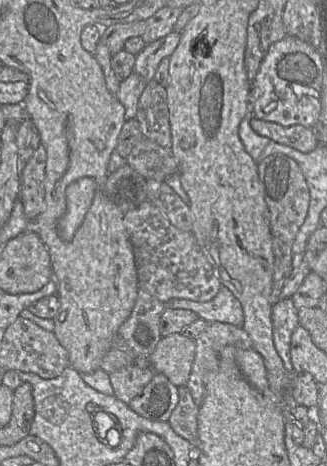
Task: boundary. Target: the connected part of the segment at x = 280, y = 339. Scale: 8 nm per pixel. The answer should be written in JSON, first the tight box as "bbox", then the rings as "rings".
{"bbox":[271,298,298,372],"rings":[[[291,298],[280,299],[271,312],[273,342],[285,369],[293,372],[290,357],[291,335],[298,326],[298,309]]]}

